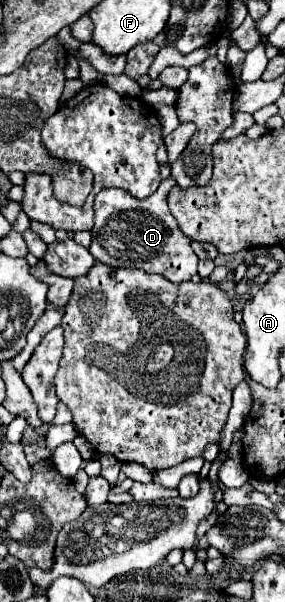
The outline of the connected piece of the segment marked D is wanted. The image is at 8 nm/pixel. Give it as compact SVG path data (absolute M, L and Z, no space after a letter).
M173 178L163 180L145 200L137 200L119 188L101 190L95 198L95 226L89 246L93 258L115 268L141 268L161 274L171 282L191 280L197 274L197 254L191 248L191 240L177 228L177 220L167 206L167 196L175 184Z

